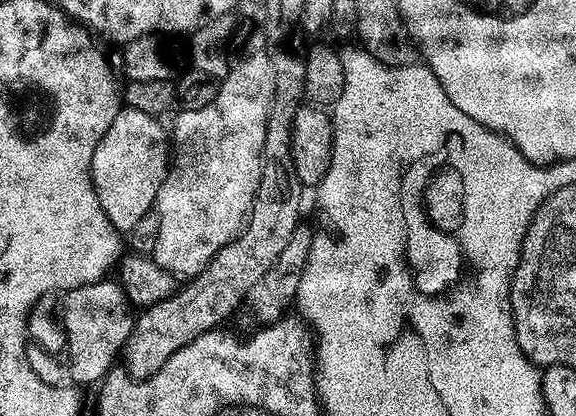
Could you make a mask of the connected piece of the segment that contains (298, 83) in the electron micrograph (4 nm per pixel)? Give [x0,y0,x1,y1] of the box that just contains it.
[124,50,305,379]

